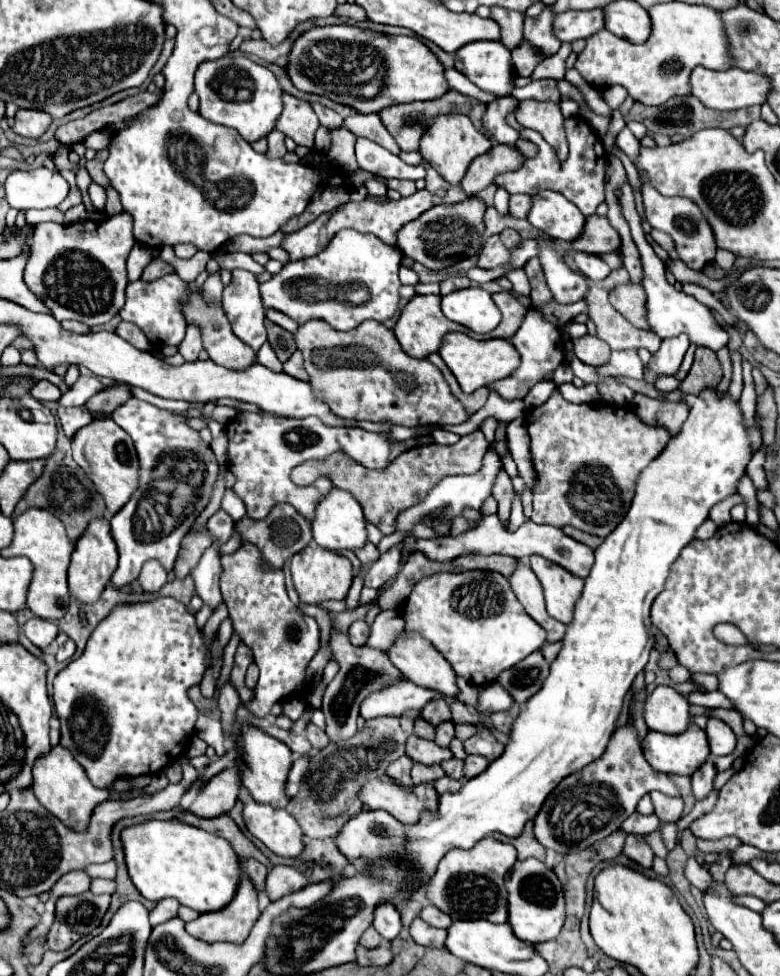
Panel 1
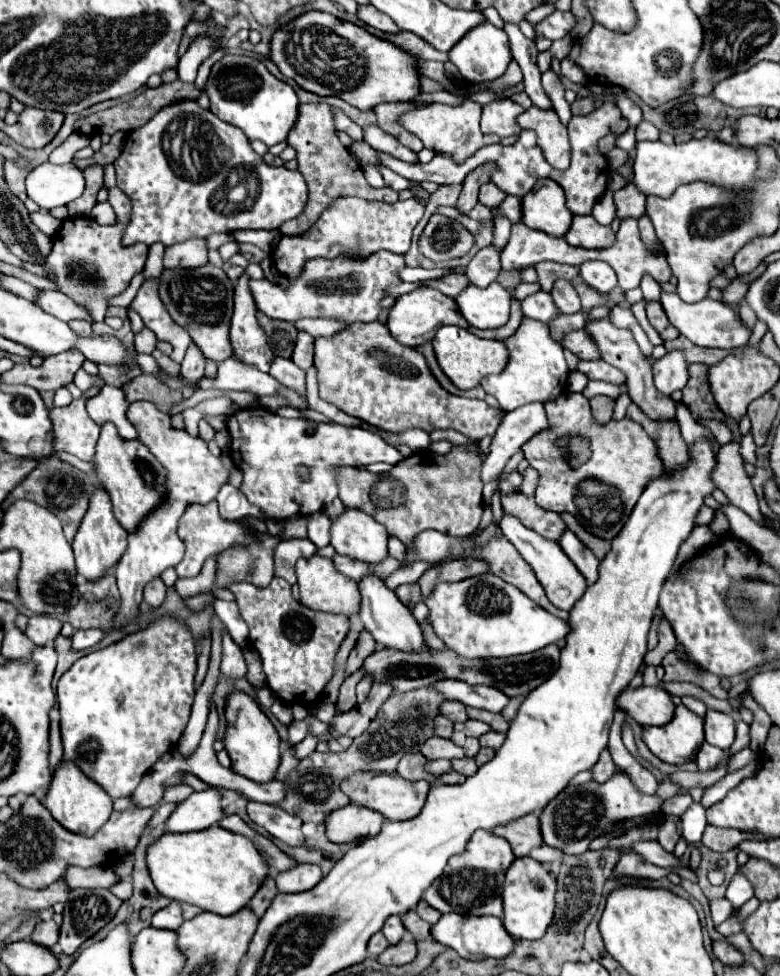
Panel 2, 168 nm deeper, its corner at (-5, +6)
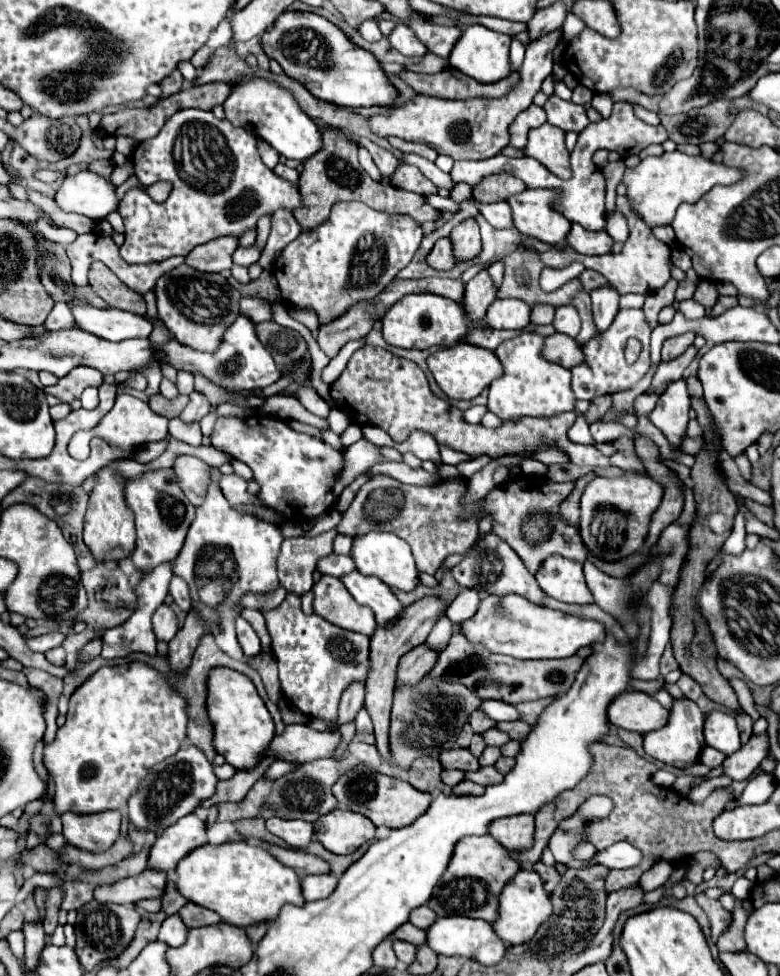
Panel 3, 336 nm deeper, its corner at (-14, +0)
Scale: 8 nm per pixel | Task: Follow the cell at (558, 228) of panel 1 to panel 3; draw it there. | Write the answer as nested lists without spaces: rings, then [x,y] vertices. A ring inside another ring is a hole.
[[[524,190],[506,202],[514,214],[514,226],[520,234],[538,238],[548,244],[562,244],[570,232],[570,222],[550,208],[556,194],[552,190]]]

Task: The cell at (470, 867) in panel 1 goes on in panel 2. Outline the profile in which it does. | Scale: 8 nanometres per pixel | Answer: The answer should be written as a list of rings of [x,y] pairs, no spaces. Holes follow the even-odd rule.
[[[479,830],[471,836],[463,854],[455,854],[449,858],[445,872],[433,880],[433,884],[425,890],[423,898],[427,904],[437,908],[443,914],[471,914],[471,916],[503,916],[501,904],[501,888],[505,880],[505,870],[515,860],[515,854],[509,848],[505,838],[499,838],[487,830]]]

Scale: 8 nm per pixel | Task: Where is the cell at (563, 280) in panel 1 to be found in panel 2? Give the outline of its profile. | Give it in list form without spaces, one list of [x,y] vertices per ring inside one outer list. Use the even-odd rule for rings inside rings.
[[[555,280],[553,284],[553,302],[557,304],[557,308],[563,312],[563,314],[573,314],[573,312],[579,312],[581,310],[581,300],[579,300],[579,294],[575,292],[573,284],[569,280]]]

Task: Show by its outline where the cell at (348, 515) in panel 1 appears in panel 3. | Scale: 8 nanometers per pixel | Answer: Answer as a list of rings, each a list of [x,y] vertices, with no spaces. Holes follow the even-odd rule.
[[[370,532],[366,536],[356,538],[354,546],[352,546],[352,560],[354,560],[358,572],[362,572],[364,576],[376,576],[392,590],[412,592],[420,582],[418,580],[420,572],[416,568],[414,558],[412,558],[410,546],[402,538],[398,538],[390,532]]]

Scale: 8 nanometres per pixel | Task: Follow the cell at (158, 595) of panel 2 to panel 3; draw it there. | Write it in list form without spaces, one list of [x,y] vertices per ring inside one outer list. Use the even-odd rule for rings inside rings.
[[[162,604],[154,612],[152,630],[156,634],[156,640],[160,640],[160,642],[170,642],[174,638],[174,634],[178,632],[178,620],[176,620],[176,614],[170,610],[170,606]]]

